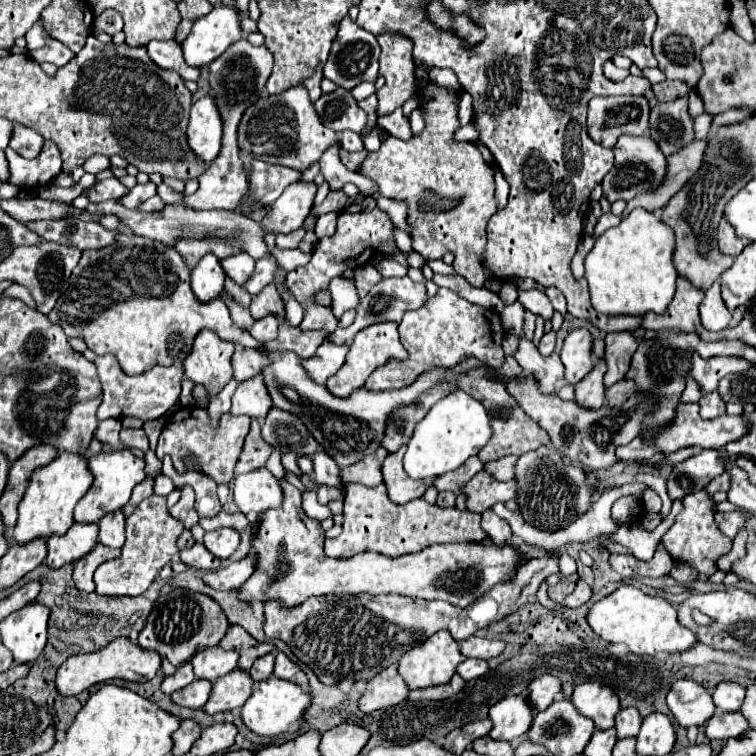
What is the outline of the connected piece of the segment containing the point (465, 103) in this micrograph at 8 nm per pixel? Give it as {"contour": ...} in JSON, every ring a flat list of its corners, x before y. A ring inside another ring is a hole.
{"contour":[[462,92,460,94,460,104,458,104,458,120,460,120,460,126,470,124,470,118,472,118,472,98,470,98,468,92]]}

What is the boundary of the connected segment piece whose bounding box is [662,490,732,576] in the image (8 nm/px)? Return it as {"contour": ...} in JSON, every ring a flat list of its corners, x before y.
{"contour":[[706,490,684,498,684,510,676,516,672,528,662,536,662,544,672,554,672,558,688,560,692,566,698,568,698,572,708,576,716,572,716,560,732,548,732,540,720,534,720,528,714,522,714,500]]}

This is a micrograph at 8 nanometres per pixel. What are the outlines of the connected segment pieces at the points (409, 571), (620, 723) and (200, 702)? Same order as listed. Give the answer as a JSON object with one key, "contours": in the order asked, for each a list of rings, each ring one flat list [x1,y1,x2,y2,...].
{"contours":[[[292,484,282,486,284,504,260,516,260,524,254,534,258,568,252,578,240,586,240,600,266,602,268,598,278,598,284,602,284,606,296,606,310,596,368,592,402,594,422,600,446,600,454,606,466,608,496,584,512,580,524,560,518,546,496,546,490,538,484,542,428,546,422,552,398,558,380,556,374,552,358,554,348,560,328,558,324,554,325,535,320,522,308,518,302,510,302,492]],[[626,708,626,710,620,710,616,714,616,736,618,738,628,738,628,736,638,736,638,730,640,730,640,724,642,724,642,716,636,708]],[[194,680,190,686,184,686,180,690,176,690,172,694,172,700,180,706,188,706,188,708,202,708,208,702,212,690,212,682,208,680]]]}

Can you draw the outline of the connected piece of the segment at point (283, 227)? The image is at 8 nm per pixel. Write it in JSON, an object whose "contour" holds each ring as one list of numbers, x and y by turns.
{"contour":[[294,182,282,196,270,206,268,216,262,220,266,230,272,232,292,232,302,226,304,218,310,214,318,186,314,182]]}

